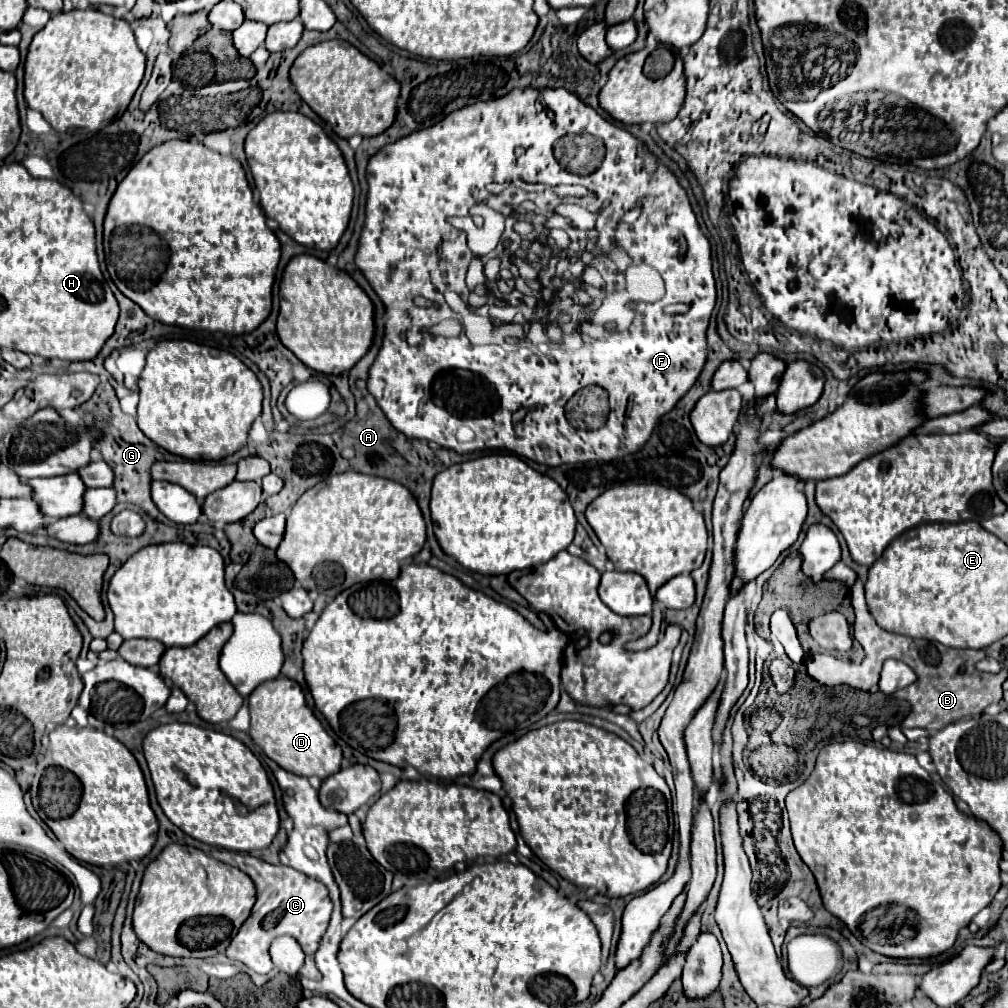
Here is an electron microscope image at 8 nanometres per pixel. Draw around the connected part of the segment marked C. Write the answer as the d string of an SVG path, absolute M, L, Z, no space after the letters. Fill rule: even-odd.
M212 850L212 856L224 864L230 864L234 868L240 868L246 872L254 886L256 886L256 904L248 916L248 920L242 924L238 930L236 938L230 942L226 956L232 960L238 960L252 968L258 974L268 974L270 972L270 944L278 936L294 936L302 950L306 954L314 954L316 948L320 946L320 938L324 930L328 928L330 912L332 912L332 902L328 898L328 890L324 884L320 884L314 878L308 878L306 874L284 866L284 864L268 864L260 858L232 852L232 850Z

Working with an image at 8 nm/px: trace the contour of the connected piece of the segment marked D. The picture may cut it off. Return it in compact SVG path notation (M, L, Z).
M280 676L272 682L264 682L264 686L258 686L258 690L248 696L248 710L252 740L284 770L292 770L304 778L318 776L322 780L340 770L340 746L336 746L336 742L306 706L304 694L294 680Z

